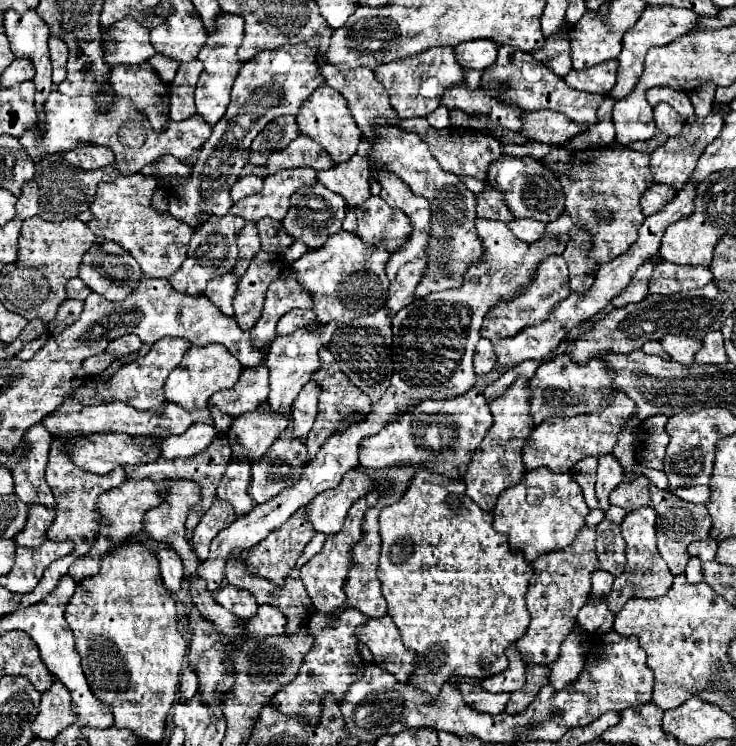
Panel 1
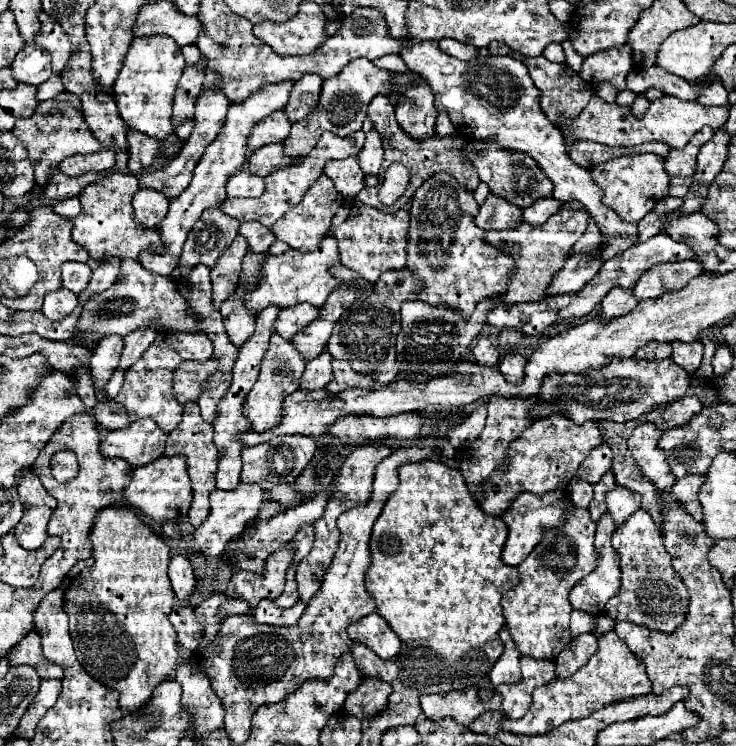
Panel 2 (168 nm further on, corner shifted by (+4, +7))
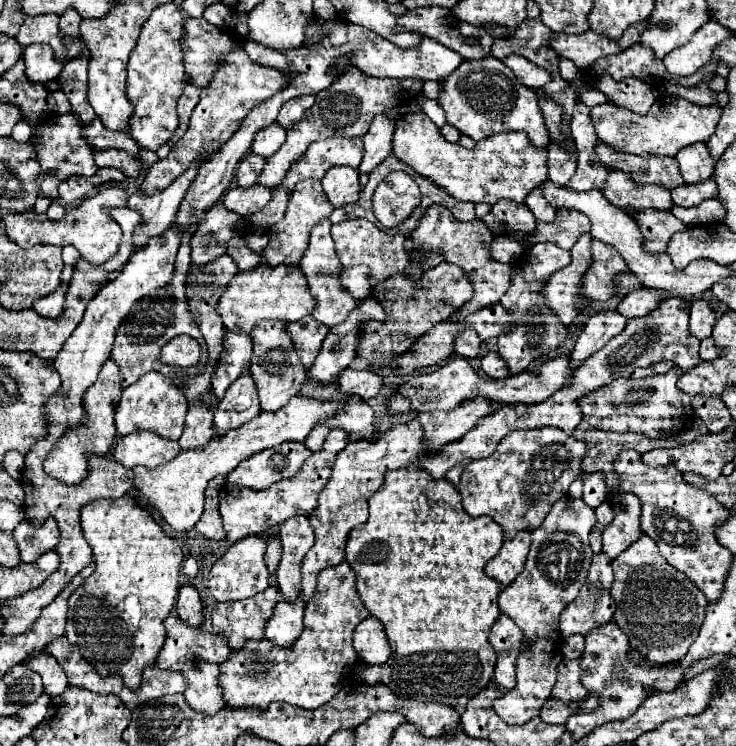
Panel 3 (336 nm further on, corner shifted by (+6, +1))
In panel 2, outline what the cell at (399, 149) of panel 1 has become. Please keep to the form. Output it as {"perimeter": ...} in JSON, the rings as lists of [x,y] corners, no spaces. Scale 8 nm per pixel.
{"perimeter":[[[437,172],[429,176],[413,196],[411,226],[407,244],[407,268],[419,280],[419,300],[429,304],[451,304],[471,316],[483,296],[495,296],[507,286],[507,272],[513,260],[487,244],[483,230],[473,222],[479,204],[473,192],[463,188],[451,174]]]}

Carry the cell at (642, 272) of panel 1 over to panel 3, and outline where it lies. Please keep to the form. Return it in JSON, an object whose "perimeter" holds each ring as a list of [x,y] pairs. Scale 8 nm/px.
{"perimeter":[[[603,310],[591,316],[575,344],[575,350],[569,356],[569,366],[573,370],[579,368],[591,354],[601,350],[613,336],[621,334],[621,330],[625,328],[625,322],[627,322],[625,316],[611,310]]]}

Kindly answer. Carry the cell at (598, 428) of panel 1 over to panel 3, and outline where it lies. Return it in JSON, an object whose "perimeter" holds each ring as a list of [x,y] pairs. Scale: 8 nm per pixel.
{"perimeter":[[[539,428],[509,432],[491,456],[465,466],[459,484],[463,508],[469,516],[491,516],[501,524],[505,540],[513,540],[519,530],[541,526],[551,504],[565,496],[569,484],[581,474],[583,456],[585,444],[567,436],[563,430]]]}

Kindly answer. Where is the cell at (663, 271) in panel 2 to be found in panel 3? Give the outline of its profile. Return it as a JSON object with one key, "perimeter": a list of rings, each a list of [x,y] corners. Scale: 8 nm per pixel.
{"perimeter":[[[635,290],[629,292],[617,306],[617,312],[623,314],[625,318],[639,318],[649,314],[649,310],[653,310],[653,306],[657,306],[661,302],[663,294],[657,294],[657,290]]]}

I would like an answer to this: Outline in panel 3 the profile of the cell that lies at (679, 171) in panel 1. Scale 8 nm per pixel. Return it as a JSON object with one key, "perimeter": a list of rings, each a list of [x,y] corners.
{"perimeter":[[[703,142],[685,146],[685,150],[679,150],[679,154],[675,158],[679,160],[681,176],[687,184],[703,182],[703,180],[713,176],[715,160],[713,160],[709,148]]]}

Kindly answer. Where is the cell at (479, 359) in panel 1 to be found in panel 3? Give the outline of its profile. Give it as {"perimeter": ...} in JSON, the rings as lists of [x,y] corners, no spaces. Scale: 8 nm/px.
{"perimeter":[[[489,352],[487,356],[481,358],[481,370],[493,378],[493,380],[503,380],[503,378],[509,378],[511,376],[511,370],[509,366],[501,360],[499,352]]]}

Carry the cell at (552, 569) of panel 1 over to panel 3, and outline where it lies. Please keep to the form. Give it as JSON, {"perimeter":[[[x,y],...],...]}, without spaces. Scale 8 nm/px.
{"perimeter":[[[563,496],[551,506],[545,522],[531,532],[531,550],[525,570],[499,594],[501,612],[509,614],[509,618],[513,618],[513,622],[525,632],[523,644],[537,636],[559,640],[559,614],[577,598],[591,566],[593,552],[589,548],[589,532],[595,524],[597,518],[593,508],[585,506],[579,498]]]}

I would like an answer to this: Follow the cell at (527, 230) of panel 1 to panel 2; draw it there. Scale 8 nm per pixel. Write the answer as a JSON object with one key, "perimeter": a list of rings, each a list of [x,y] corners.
{"perimeter":[[[547,198],[547,200],[537,200],[531,208],[523,210],[523,222],[531,224],[531,226],[541,226],[549,220],[549,216],[553,216],[559,210],[559,204],[555,198]]]}

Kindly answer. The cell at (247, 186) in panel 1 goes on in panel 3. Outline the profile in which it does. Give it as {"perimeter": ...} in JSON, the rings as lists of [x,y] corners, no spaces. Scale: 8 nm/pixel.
{"perimeter":[[[251,186],[251,188],[231,188],[227,190],[223,204],[227,210],[239,214],[239,216],[247,216],[253,212],[263,210],[271,200],[271,190],[265,190],[265,186]]]}

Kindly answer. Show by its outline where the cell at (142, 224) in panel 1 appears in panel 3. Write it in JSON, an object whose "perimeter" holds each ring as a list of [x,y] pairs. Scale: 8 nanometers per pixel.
{"perimeter":[[[109,186],[105,190],[101,190],[97,196],[83,200],[79,206],[67,208],[65,216],[61,220],[49,220],[45,214],[37,214],[35,210],[29,210],[25,214],[5,214],[1,218],[7,236],[19,244],[21,248],[31,248],[35,244],[53,244],[53,246],[75,246],[79,250],[79,254],[83,258],[87,258],[89,262],[105,262],[109,260],[113,254],[117,254],[119,248],[119,240],[121,240],[121,228],[117,224],[113,224],[113,220],[109,218],[109,210],[111,208],[123,208],[127,202],[127,192],[119,186]]]}

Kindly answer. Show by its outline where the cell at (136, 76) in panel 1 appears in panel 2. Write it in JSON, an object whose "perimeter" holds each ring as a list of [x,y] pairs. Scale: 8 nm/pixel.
{"perimeter":[[[147,36],[135,38],[131,42],[123,68],[113,86],[119,114],[129,128],[135,128],[159,140],[167,140],[167,136],[171,136],[173,132],[171,104],[183,64],[185,60],[179,52],[179,46],[169,36]]]}

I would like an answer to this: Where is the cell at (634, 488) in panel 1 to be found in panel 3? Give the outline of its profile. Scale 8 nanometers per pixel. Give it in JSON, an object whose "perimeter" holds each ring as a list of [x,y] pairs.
{"perimeter":[[[621,494],[615,520],[603,532],[603,552],[615,560],[627,546],[643,536],[639,526],[641,502],[635,494]]]}

